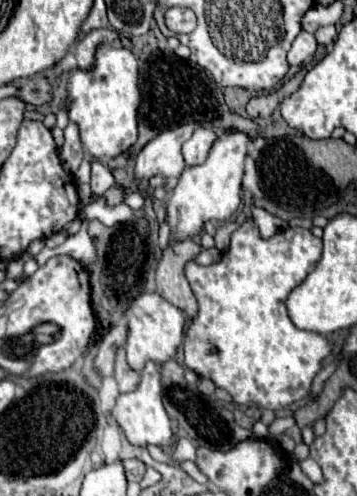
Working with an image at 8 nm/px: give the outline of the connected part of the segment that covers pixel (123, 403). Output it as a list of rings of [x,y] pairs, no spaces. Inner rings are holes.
[[[147,362],[145,370],[141,372],[141,384],[137,386],[137,390],[129,392],[129,394],[121,394],[117,398],[117,404],[111,410],[111,416],[121,426],[121,430],[125,432],[127,440],[133,446],[141,446],[141,448],[145,448],[149,444],[155,444],[159,448],[171,446],[171,438],[173,438],[171,420],[165,412],[165,406],[163,406],[163,400],[161,400],[161,390],[163,390],[161,388],[161,372],[159,372],[157,364]]]

